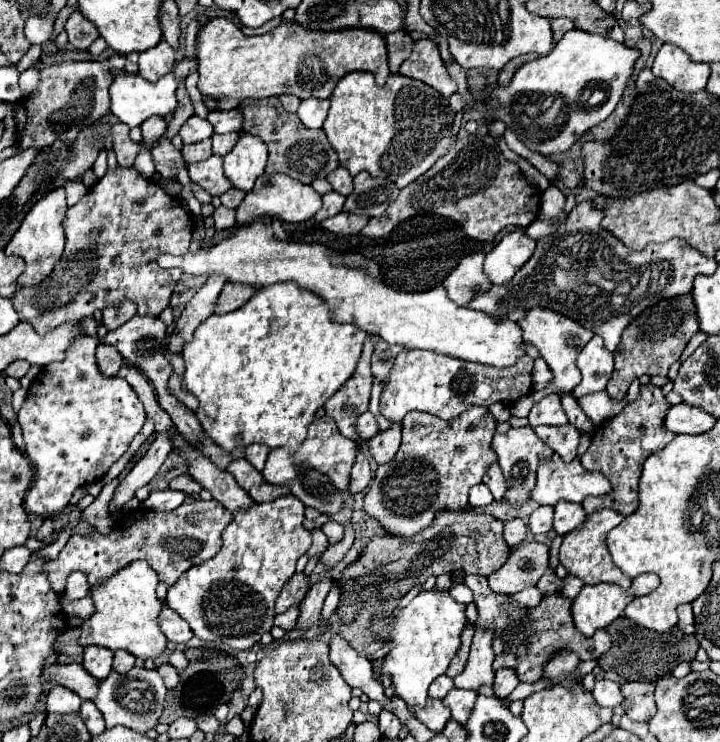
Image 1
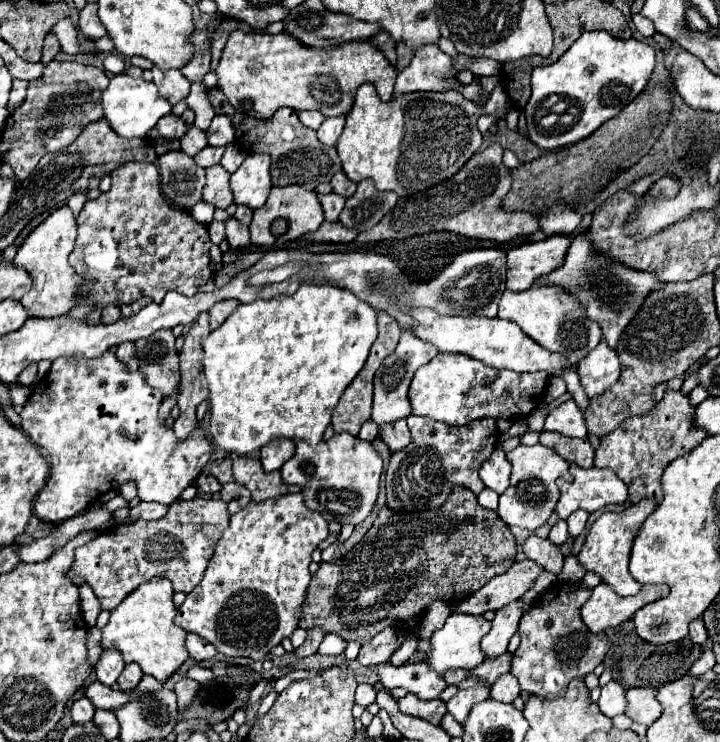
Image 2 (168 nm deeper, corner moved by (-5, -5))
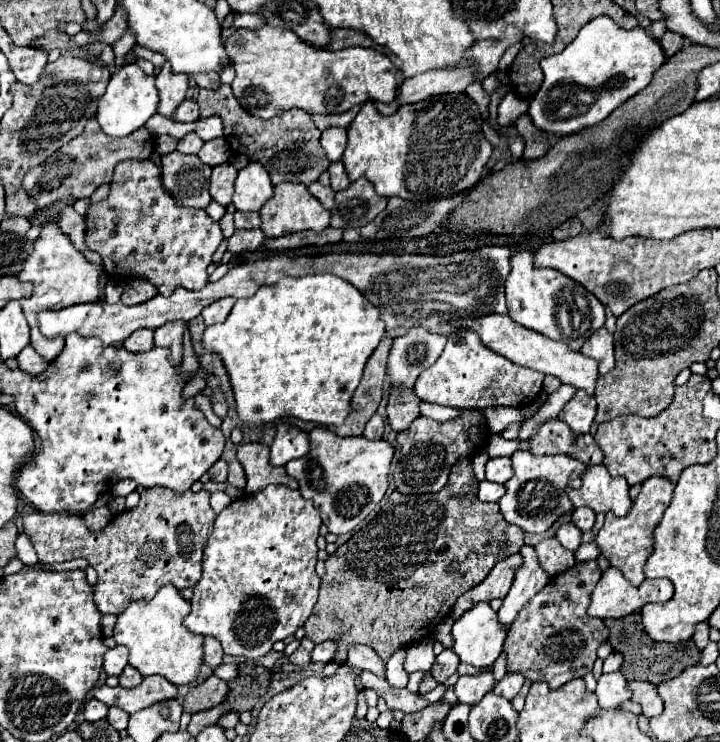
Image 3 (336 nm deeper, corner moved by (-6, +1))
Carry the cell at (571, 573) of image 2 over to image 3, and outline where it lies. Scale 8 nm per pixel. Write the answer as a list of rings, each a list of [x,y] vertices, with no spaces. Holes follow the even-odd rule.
[[[594,542],[582,544],[582,546],[574,552],[576,562],[590,562],[590,560],[596,560],[598,556],[600,556],[600,552],[598,552],[598,546],[596,546]]]

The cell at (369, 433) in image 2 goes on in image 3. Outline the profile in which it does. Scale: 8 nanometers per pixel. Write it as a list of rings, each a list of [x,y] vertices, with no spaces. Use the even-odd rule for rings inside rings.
[[[374,414],[374,416],[368,420],[366,428],[364,428],[364,436],[378,440],[378,438],[382,438],[382,432],[384,432],[384,420],[382,420],[380,414]]]

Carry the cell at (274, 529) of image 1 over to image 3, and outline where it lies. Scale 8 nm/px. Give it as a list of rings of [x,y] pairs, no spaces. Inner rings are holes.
[[[268,486],[260,494],[244,494],[236,498],[214,522],[208,546],[204,548],[202,578],[194,586],[194,596],[190,600],[192,610],[184,618],[184,626],[194,634],[218,638],[224,654],[260,658],[270,652],[276,640],[284,640],[304,626],[316,604],[320,578],[316,576],[314,566],[318,560],[316,538],[320,526],[320,512],[310,500],[302,498],[300,490]]]

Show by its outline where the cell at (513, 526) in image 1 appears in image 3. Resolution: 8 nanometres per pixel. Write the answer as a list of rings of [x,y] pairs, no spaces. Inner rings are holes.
[[[546,538],[542,542],[538,542],[534,546],[536,554],[538,554],[538,562],[540,566],[550,574],[556,576],[568,568],[572,568],[574,562],[574,554],[570,550],[566,550],[556,538]]]

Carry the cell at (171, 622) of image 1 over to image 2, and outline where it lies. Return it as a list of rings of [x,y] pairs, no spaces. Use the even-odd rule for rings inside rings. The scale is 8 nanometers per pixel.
[[[187,634],[187,642],[185,642],[187,650],[189,650],[189,656],[195,658],[197,662],[205,662],[205,660],[211,660],[217,650],[213,644],[207,644],[207,640],[203,640],[201,636],[195,636],[195,634]]]

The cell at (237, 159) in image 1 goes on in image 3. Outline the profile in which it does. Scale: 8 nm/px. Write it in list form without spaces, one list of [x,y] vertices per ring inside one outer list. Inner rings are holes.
[[[250,162],[246,168],[238,170],[232,204],[240,212],[258,212],[272,196],[272,188],[264,166],[260,162]]]

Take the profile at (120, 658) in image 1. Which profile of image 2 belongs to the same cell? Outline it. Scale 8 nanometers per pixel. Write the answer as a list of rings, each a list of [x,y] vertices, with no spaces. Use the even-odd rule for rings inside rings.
[[[127,664],[125,670],[121,672],[117,684],[119,684],[121,690],[133,690],[139,684],[141,676],[143,676],[143,672],[141,672],[141,668],[137,664]]]

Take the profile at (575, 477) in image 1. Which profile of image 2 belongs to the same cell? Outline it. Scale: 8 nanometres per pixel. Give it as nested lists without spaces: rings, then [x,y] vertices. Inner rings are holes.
[[[571,464],[569,472],[573,476],[573,482],[565,482],[565,480],[557,482],[561,490],[561,498],[557,502],[555,512],[563,520],[569,518],[569,514],[579,508],[587,512],[597,512],[603,506],[623,504],[627,500],[627,486],[623,484],[623,480],[615,476],[615,472],[607,468],[583,470]]]

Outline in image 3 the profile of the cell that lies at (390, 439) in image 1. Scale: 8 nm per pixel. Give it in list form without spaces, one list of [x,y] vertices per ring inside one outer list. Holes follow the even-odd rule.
[[[392,390],[388,406],[386,406],[390,428],[394,432],[408,430],[410,422],[414,418],[418,418],[418,404],[420,404],[420,398],[416,398],[414,392],[412,394],[400,394],[398,390]]]

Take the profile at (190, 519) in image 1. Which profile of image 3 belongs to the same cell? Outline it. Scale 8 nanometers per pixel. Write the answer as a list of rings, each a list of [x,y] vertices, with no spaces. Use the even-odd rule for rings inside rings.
[[[144,490],[140,494],[140,504],[134,510],[114,516],[112,522],[100,532],[90,532],[80,514],[44,514],[44,512],[32,512],[24,516],[24,532],[30,536],[42,564],[58,564],[72,558],[86,558],[88,564],[98,572],[98,582],[94,586],[96,608],[102,614],[120,614],[124,606],[128,606],[128,602],[138,598],[150,600],[156,594],[156,590],[168,582],[174,584],[178,590],[194,588],[194,584],[200,580],[202,552],[212,532],[216,516],[218,514],[210,506],[208,490],[200,492],[188,490],[186,494],[180,496],[170,494],[170,490]]]

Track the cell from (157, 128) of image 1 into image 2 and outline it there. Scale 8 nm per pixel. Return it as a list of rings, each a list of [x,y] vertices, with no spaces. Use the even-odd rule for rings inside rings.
[[[167,114],[167,116],[163,116],[163,120],[159,120],[157,130],[159,130],[159,134],[161,134],[163,138],[171,140],[171,138],[181,138],[181,136],[189,130],[189,124],[185,124],[181,116]]]

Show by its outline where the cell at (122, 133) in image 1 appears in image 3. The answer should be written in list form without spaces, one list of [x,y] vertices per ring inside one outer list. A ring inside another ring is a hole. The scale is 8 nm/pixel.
[[[92,116],[84,128],[84,132],[76,138],[72,138],[68,144],[60,146],[54,154],[50,154],[44,164],[32,168],[24,176],[24,190],[26,194],[36,202],[36,208],[46,208],[56,200],[64,198],[86,198],[90,196],[100,184],[112,182],[112,172],[114,166],[124,162],[124,160],[146,160],[150,158],[154,150],[154,136],[142,126],[136,130],[136,134],[130,134],[128,138],[108,138],[100,130],[100,124]]]

